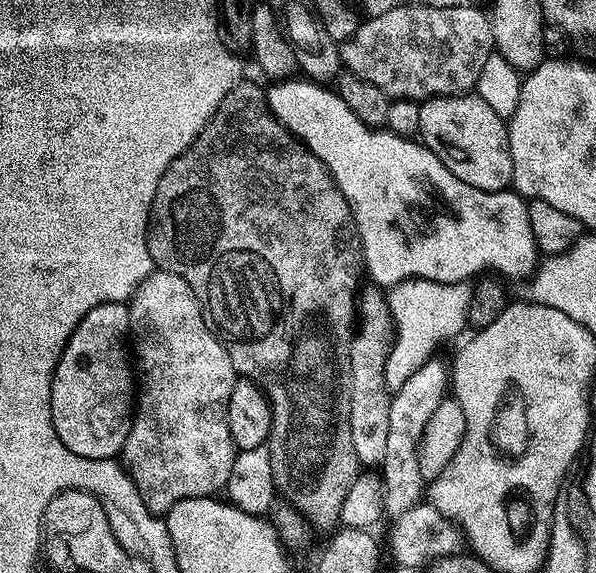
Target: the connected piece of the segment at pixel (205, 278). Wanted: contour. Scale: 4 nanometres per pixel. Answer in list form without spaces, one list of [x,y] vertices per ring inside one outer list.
[[[240,80],[238,85],[231,88],[229,95],[221,99],[217,111],[196,135],[192,145],[177,155],[177,159],[169,163],[165,175],[161,175],[161,183],[157,183],[157,195],[151,204],[151,217],[147,221],[147,250],[156,270],[176,273],[185,279],[185,283],[189,283],[209,331],[225,347],[236,374],[252,381],[266,393],[271,403],[271,435],[266,447],[273,463],[273,479],[278,496],[297,510],[312,530],[320,529],[327,535],[340,528],[345,495],[349,495],[349,487],[353,487],[361,472],[357,451],[353,451],[353,431],[349,419],[351,334],[357,321],[357,294],[361,289],[361,277],[343,277],[343,269],[361,273],[359,233],[355,230],[349,203],[345,195],[341,195],[325,163],[272,115],[264,86],[254,85],[247,80]]]

